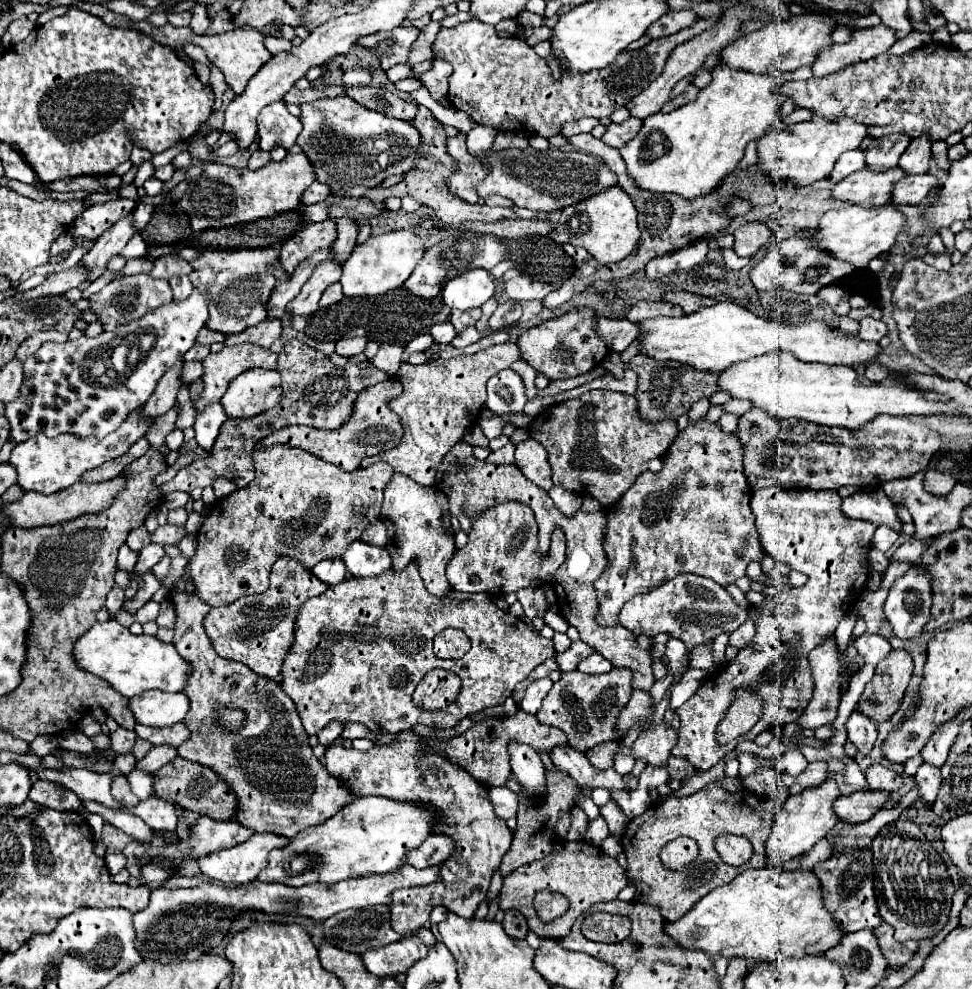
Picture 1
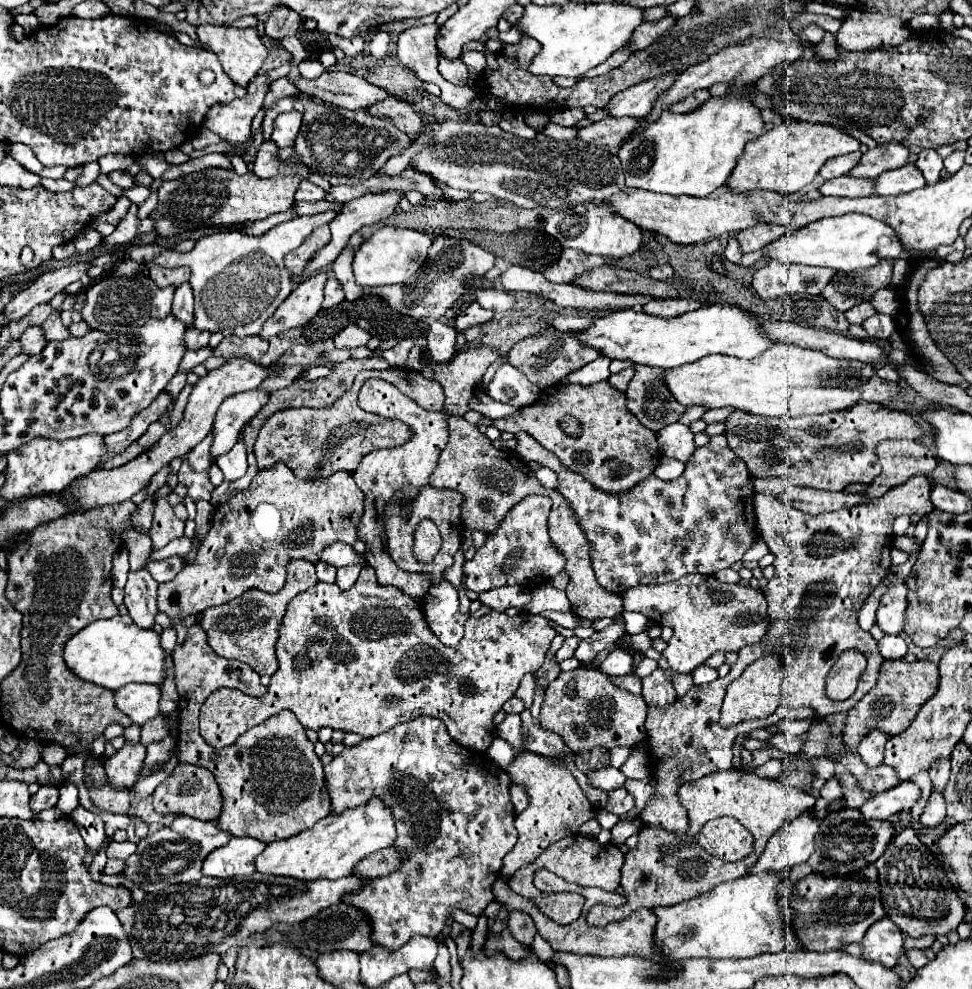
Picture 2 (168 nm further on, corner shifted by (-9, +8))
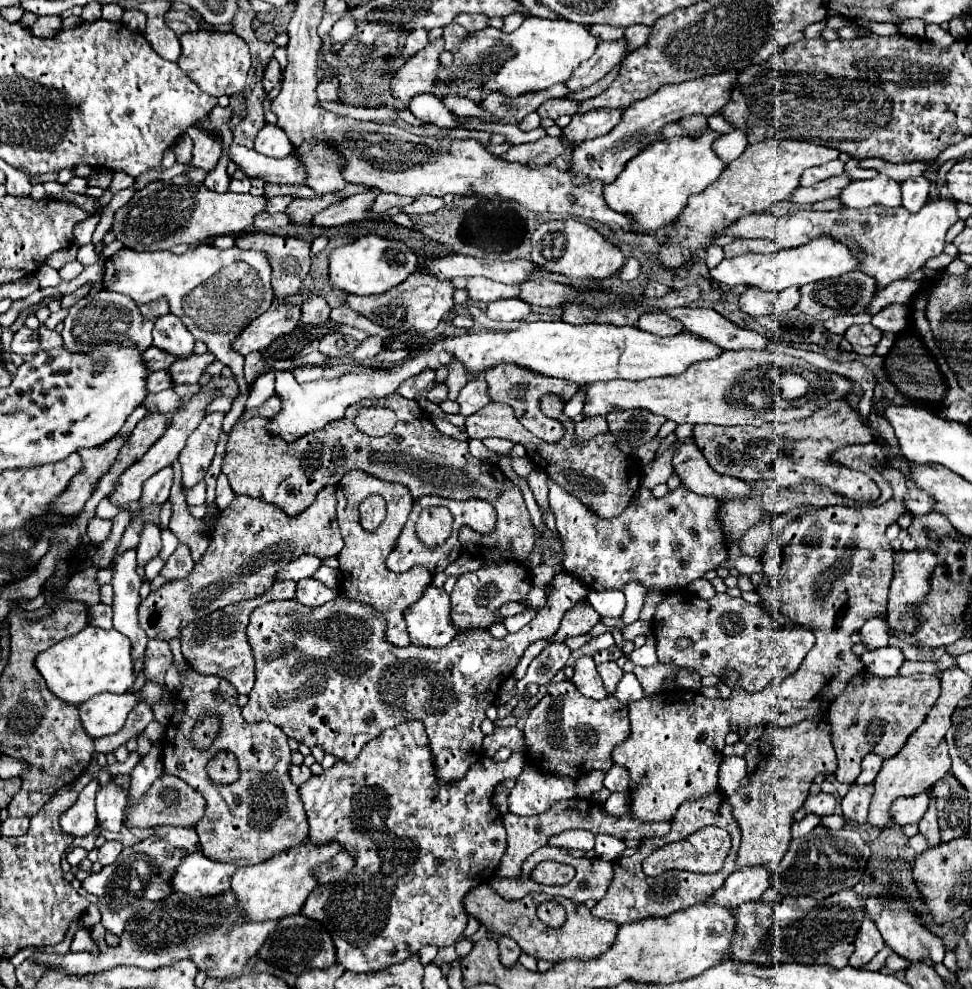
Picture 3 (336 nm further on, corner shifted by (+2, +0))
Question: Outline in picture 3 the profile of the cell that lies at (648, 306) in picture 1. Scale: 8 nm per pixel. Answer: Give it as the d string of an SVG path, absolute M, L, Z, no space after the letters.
M643 314L639 318L639 328L657 336L675 336L683 332L683 324L665 314Z

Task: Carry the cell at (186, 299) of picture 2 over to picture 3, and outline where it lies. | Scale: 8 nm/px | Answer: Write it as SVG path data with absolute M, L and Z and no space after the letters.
M167 314L167 318L161 318L155 322L153 344L175 358L189 358L193 354L195 338L179 318L173 318L173 314Z

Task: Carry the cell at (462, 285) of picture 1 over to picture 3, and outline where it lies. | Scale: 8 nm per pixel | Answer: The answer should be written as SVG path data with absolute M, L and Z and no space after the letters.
M519 298L497 300L487 306L485 314L497 322L501 322L501 320L503 322L521 322L521 320L527 320L527 316L531 314L531 306L521 302Z

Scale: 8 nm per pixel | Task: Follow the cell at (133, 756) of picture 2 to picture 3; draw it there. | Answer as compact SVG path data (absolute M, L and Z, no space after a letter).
M115 782L99 788L97 794L97 822L99 828L109 832L119 832L123 824L123 808L125 808L125 792L117 788Z

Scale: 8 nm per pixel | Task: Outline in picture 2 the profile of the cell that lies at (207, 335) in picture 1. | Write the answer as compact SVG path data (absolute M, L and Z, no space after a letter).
M192 326L192 328L188 328L188 334L184 334L186 346L188 346L188 348L202 348L202 346L208 344L210 334L212 334L212 332L208 332L208 330L198 330L198 328Z

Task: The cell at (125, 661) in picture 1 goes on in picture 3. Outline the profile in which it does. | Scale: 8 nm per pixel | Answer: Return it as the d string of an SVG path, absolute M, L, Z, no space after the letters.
M85 626L79 634L69 636L37 654L35 668L47 682L47 688L69 704L81 704L85 698L101 692L123 694L135 682L129 640L117 630L103 630L95 626Z

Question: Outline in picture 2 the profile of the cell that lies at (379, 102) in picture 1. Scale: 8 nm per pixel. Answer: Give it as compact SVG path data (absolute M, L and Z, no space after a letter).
M324 72L316 80L302 78L296 86L300 92L318 96L328 102L336 102L352 110L360 106L372 106L386 98L394 98L386 90L370 84L366 78L354 76L350 72Z

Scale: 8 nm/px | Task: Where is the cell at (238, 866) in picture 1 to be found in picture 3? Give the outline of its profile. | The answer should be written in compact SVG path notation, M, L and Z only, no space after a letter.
M201 852L185 856L171 878L171 890L179 898L211 898L229 890L237 866L213 862Z

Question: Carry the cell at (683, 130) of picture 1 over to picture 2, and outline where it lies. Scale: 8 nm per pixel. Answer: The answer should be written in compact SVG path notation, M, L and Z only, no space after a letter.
M730 84L726 96L712 96L692 112L674 114L664 110L656 122L622 142L618 156L626 174L626 186L672 196L712 194L728 180L744 146L764 134L760 108L752 102L754 94L758 94L754 84L744 88Z

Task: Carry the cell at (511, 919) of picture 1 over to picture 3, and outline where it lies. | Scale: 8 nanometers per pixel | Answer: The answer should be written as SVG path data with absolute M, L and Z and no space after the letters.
M501 936L497 940L497 944L499 944L499 960L501 960L501 964L507 966L507 968L513 966L517 962L519 954L521 954L521 948L517 946L517 942L509 940L509 936Z

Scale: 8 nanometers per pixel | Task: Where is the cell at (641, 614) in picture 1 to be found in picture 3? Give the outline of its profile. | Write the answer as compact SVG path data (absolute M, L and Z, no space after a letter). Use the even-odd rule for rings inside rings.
M691 590L665 594L653 618L653 636L659 662L693 668L701 676L713 674L717 678L727 668L733 668L739 674L739 686L749 694L763 690L777 678L793 674L815 644L811 630L783 618L777 610L761 610L761 606L747 604L743 598L731 598L729 594L715 594L709 600L701 600ZM679 638L689 638L693 646L679 648Z

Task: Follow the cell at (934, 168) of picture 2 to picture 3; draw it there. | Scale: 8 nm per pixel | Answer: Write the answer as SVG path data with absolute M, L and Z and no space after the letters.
M917 176L911 178L907 182L901 184L901 196L903 196L903 204L911 214L919 212L921 206L925 206L927 202L927 192L929 192L929 182L925 180L925 176Z

